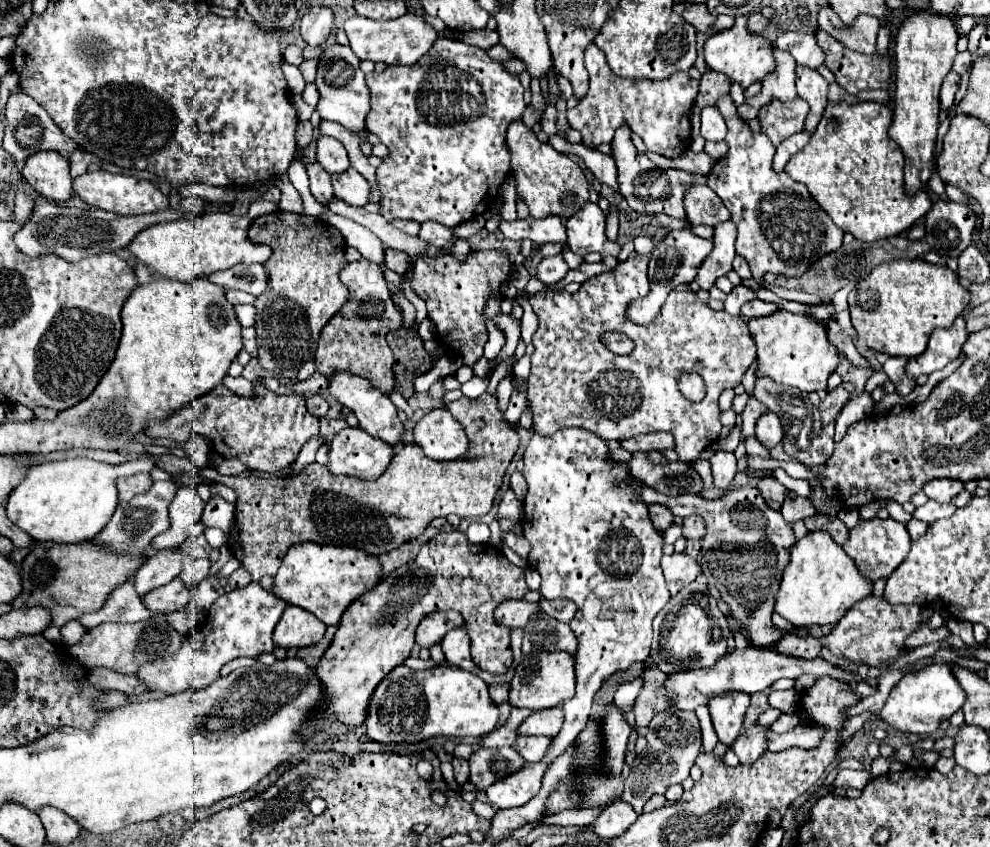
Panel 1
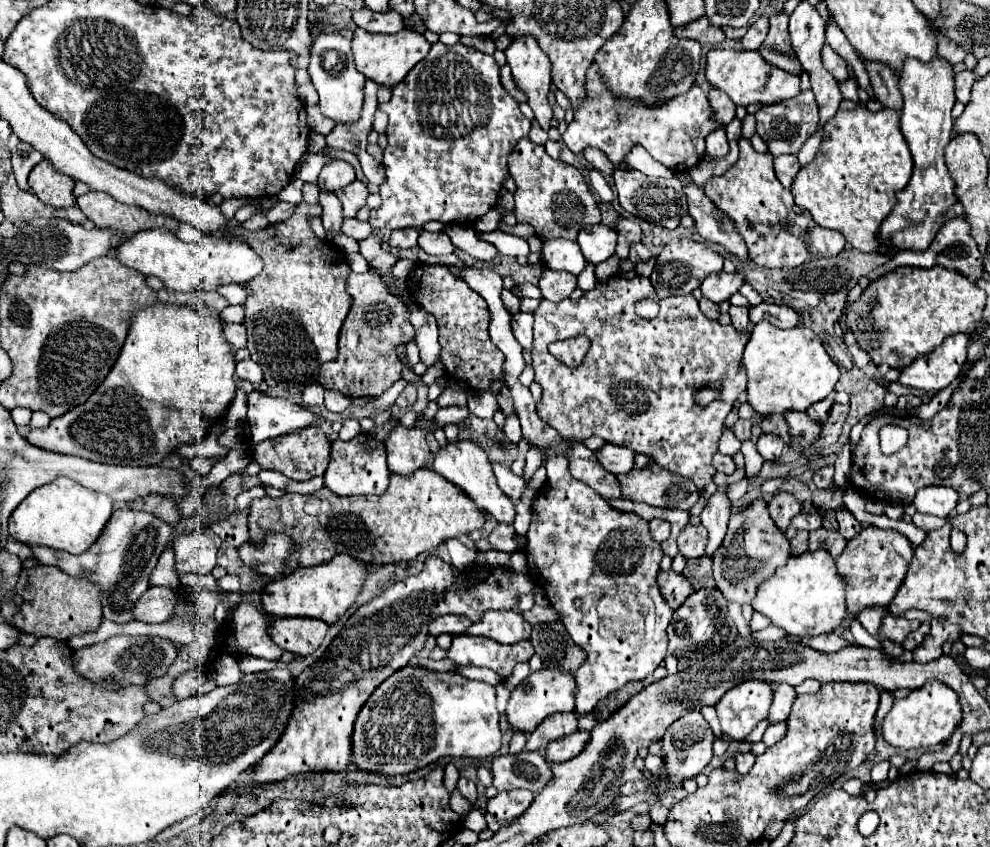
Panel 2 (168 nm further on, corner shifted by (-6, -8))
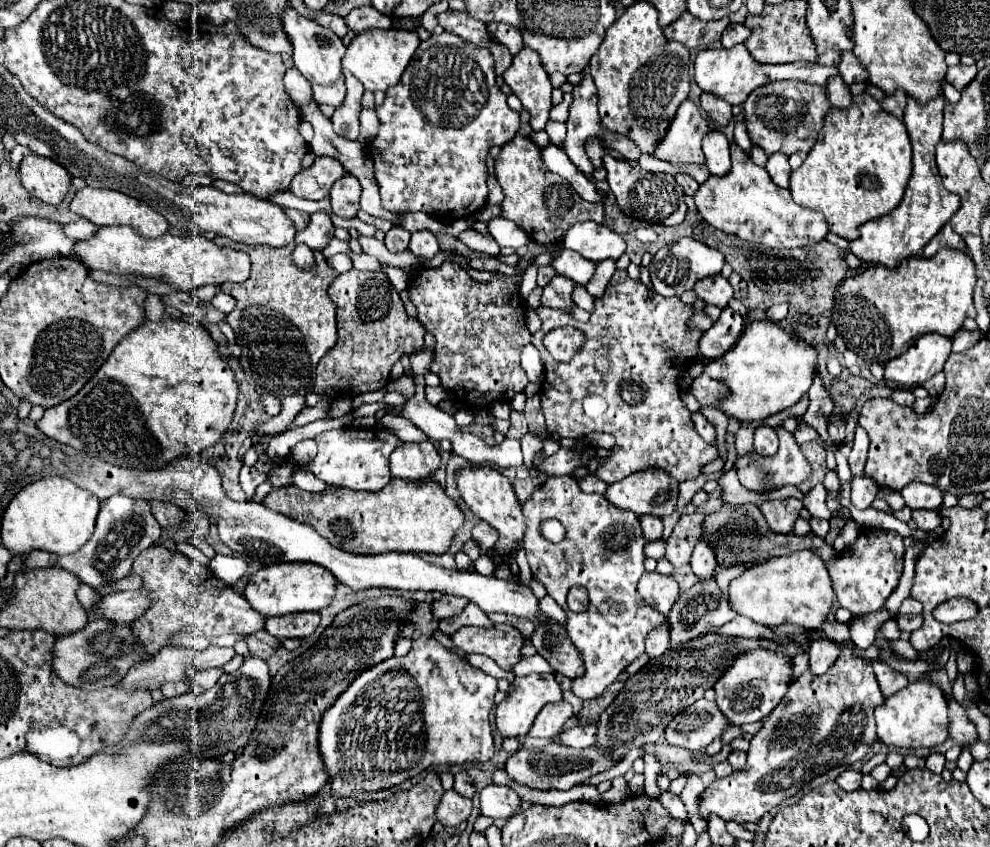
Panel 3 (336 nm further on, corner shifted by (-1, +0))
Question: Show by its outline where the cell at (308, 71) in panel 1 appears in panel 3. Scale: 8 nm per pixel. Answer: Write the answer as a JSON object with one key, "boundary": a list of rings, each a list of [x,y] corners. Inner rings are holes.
{"boundary":[[[295,67],[287,69],[287,73],[285,73],[285,91],[295,101],[295,105],[299,105],[299,107],[305,107],[313,101],[311,85]]]}

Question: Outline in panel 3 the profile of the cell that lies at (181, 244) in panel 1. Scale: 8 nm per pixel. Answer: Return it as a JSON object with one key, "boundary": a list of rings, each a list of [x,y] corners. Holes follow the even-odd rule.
{"boundary":[[[101,227],[91,239],[79,241],[75,245],[75,253],[83,265],[89,269],[103,269],[109,273],[141,273],[145,277],[161,279],[169,285],[175,285],[183,291],[195,291],[203,285],[221,285],[225,281],[247,281],[251,271],[251,261],[247,253],[231,249],[231,247],[217,247],[213,241],[195,235],[171,235],[165,233],[157,239],[149,239],[139,235],[133,227]]]}

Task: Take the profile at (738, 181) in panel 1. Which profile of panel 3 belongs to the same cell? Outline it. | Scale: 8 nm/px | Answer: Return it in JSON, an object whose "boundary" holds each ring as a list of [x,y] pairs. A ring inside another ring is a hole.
{"boundary":[[[731,141],[731,161],[733,167],[727,175],[711,175],[697,191],[695,205],[701,217],[719,231],[737,235],[743,241],[767,245],[771,249],[793,249],[793,247],[813,247],[823,241],[829,233],[827,221],[821,213],[795,205],[789,189],[777,187],[767,169],[751,161],[751,157]]]}

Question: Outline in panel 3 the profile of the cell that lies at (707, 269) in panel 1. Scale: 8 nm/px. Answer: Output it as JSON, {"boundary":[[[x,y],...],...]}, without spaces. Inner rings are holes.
{"boundary":[[[713,275],[713,277],[705,277],[705,279],[699,279],[695,283],[695,293],[697,297],[701,297],[705,303],[713,303],[717,307],[725,307],[729,303],[729,299],[733,297],[733,289],[731,289],[731,283],[721,277],[721,275]]]}

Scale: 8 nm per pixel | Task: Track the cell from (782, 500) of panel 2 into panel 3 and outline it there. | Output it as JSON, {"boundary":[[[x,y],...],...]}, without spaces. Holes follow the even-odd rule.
{"boundary":[[[795,497],[779,499],[779,501],[765,501],[761,507],[761,513],[765,515],[769,527],[775,533],[791,533],[793,523],[799,517],[799,511],[803,509],[803,503]]]}

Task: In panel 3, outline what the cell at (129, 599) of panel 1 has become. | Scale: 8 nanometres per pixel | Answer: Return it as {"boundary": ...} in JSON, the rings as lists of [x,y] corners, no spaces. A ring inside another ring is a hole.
{"boundary":[[[113,495],[107,501],[103,501],[99,511],[99,523],[95,525],[95,533],[87,541],[87,545],[83,545],[79,551],[69,555],[55,555],[53,559],[63,569],[77,575],[81,583],[101,593],[103,587],[111,585],[117,579],[127,577],[131,573],[131,565],[135,557],[143,549],[149,549],[159,537],[161,537],[161,529],[155,517],[151,515],[151,507],[147,501],[131,499],[125,495]]]}

